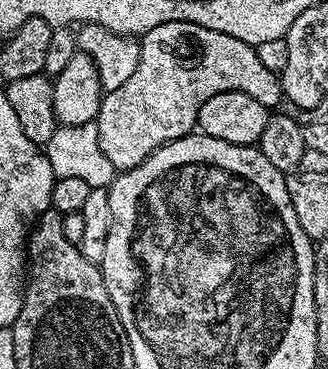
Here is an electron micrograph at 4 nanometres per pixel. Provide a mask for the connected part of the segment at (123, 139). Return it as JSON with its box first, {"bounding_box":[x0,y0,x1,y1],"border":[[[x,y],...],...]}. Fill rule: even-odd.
{"bounding_box":[95,21,283,171],"border":[[[167,21],[140,36],[141,52],[135,73],[119,89],[104,92],[95,120],[99,149],[118,171],[130,171],[152,151],[182,139],[197,126],[203,101],[215,93],[238,91],[255,97],[259,105],[277,109],[283,103],[280,74],[259,61],[254,44],[203,29],[187,21]]]}

